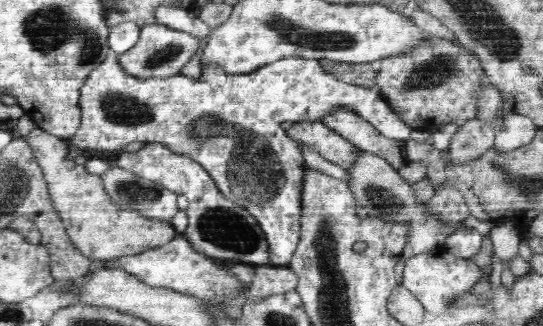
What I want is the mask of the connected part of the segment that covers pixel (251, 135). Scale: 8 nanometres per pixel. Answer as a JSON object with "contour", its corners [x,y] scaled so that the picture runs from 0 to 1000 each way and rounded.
{"contour":[[[239,64],[204,83],[199,166],[164,227],[147,279],[149,377],[129,423],[136,454],[160,479],[168,466],[217,460],[236,436],[295,436],[320,469],[346,475],[385,528],[401,583],[420,613],[449,635],[477,681],[495,748],[497,813],[530,816],[552,736],[560,479],[545,433],[525,408],[529,383],[549,368],[593,371],[608,331],[635,322],[715,423],[750,433],[759,411],[753,383],[716,328],[692,270],[637,258],[600,221],[589,184],[571,184],[569,175],[527,172],[449,227],[420,230],[409,209],[381,196],[370,209],[370,233],[363,242],[335,224],[309,239],[239,233],[223,206],[217,169],[250,135],[258,95],[260,83]]]}

